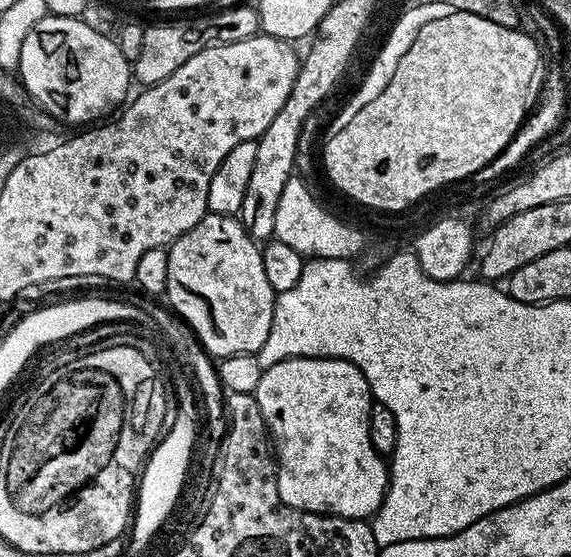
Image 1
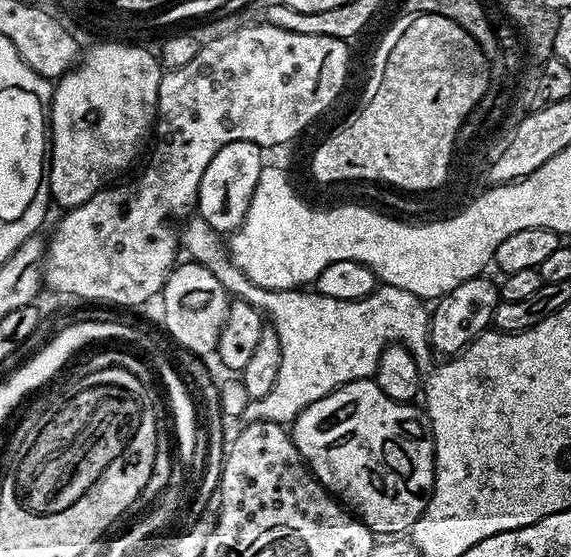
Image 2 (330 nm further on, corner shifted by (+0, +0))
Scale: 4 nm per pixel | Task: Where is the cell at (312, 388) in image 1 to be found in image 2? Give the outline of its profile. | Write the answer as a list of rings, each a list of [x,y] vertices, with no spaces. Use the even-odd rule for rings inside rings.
[[[353,378],[349,384],[343,384],[342,387],[334,389],[330,394],[318,398],[318,402],[310,402],[310,406],[306,406],[306,410],[299,412],[290,425],[290,435],[294,446],[300,452],[305,464],[308,465],[309,472],[320,481],[323,488],[328,489],[329,493],[345,509],[351,510],[357,520],[361,520],[372,533],[380,535],[381,532],[381,537],[384,538],[392,538],[397,534],[407,533],[411,529],[412,523],[424,513],[428,500],[432,496],[432,487],[436,477],[436,450],[425,413],[421,409],[419,412],[416,407],[415,403],[403,404],[402,402],[394,402],[394,398],[386,398],[386,394],[382,394],[382,390],[378,390],[375,379]]]

